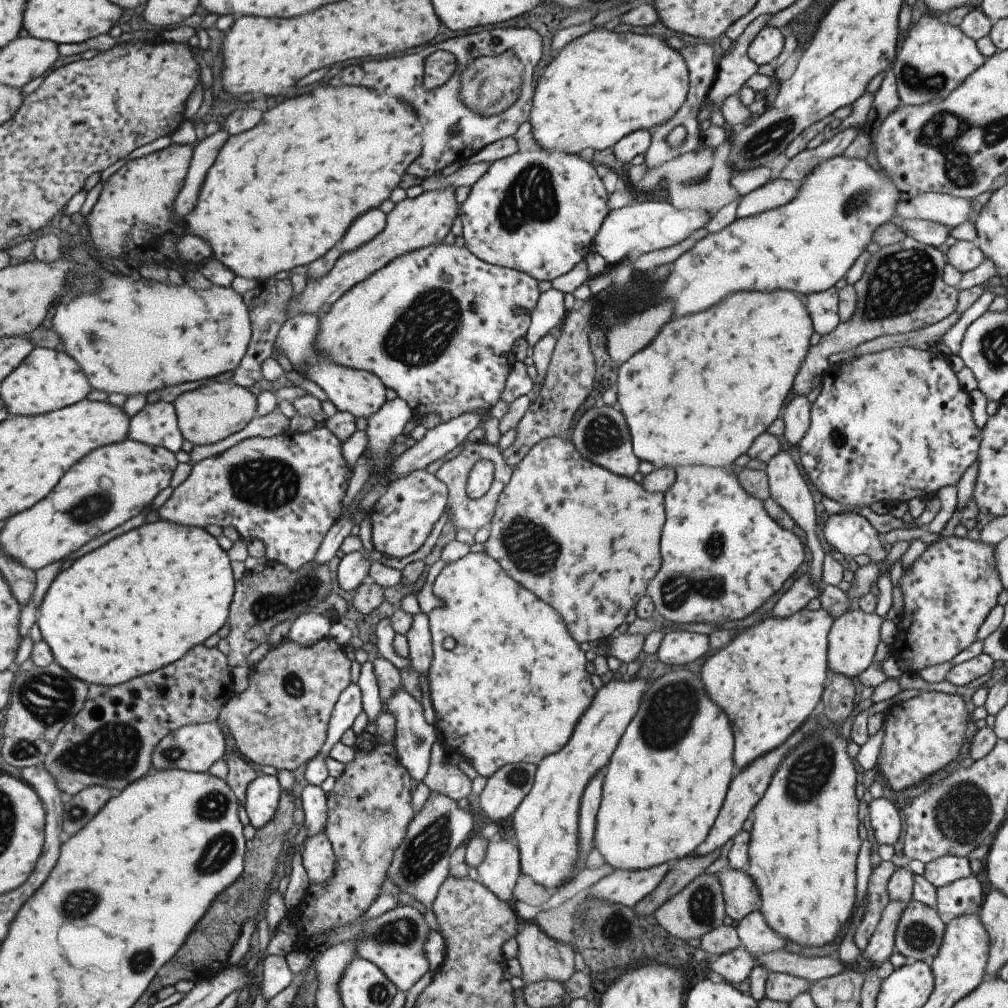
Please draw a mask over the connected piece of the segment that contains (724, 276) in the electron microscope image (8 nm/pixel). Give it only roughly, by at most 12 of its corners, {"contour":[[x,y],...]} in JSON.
{"contour":[[842,154],[784,206],[708,233],[657,292],[731,292],[832,288],[899,192]]}

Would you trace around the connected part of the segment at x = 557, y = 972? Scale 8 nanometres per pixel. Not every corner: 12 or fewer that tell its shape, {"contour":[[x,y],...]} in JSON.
{"contour":[[534,922],[515,934],[524,986],[565,983],[574,953]]}

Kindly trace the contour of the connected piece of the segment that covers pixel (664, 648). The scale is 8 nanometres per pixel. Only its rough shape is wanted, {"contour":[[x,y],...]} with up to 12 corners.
{"contour":[[663,634],[656,654],[673,667],[707,654],[707,636]]}

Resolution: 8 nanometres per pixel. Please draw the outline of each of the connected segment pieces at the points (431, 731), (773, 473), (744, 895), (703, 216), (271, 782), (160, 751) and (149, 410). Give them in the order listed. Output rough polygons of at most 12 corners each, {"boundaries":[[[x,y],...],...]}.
{"boundaries":[[[399,686],[384,703],[395,720],[398,764],[423,781],[434,725]],[[782,449],[766,464],[769,497],[803,530],[813,568],[824,560],[815,535],[813,498]],[[745,871],[713,874],[724,914],[741,921],[760,910],[760,893]],[[641,198],[611,209],[592,251],[608,266],[678,244],[705,210]],[[257,774],[242,806],[249,825],[274,816],[282,789],[276,776]],[[216,722],[169,732],[151,770],[207,773],[224,756]],[[171,403],[146,404],[127,438],[175,455],[184,439]]]}

